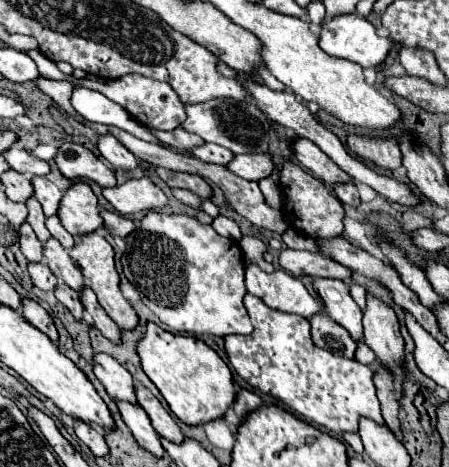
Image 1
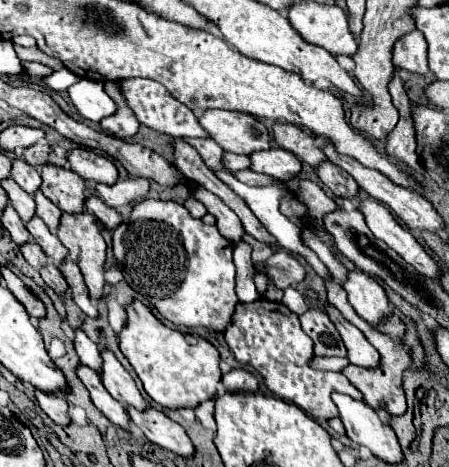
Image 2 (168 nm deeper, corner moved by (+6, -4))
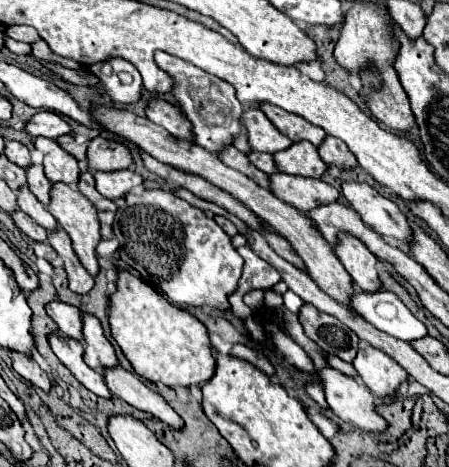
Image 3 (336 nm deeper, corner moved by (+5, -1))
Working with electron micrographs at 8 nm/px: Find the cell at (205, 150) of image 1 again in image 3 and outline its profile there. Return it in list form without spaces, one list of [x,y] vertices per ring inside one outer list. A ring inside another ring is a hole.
[[[252,151],[252,153],[248,155],[248,159],[250,159],[258,169],[262,169],[262,171],[268,173],[268,175],[278,173],[276,163],[274,163],[274,155],[270,155],[270,153],[258,153],[258,151]]]

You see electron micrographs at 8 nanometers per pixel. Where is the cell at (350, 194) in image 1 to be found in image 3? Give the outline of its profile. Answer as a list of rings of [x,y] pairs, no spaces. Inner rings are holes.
[[[328,135],[322,141],[322,145],[318,147],[318,153],[332,167],[338,167],[338,169],[352,169],[352,167],[356,167],[356,159],[350,153],[350,149],[340,139],[334,139],[332,135]]]

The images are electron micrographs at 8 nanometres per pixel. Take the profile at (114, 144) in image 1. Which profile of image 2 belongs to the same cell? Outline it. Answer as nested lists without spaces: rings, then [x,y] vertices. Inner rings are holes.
[[[105,82],[105,90],[107,94],[117,102],[117,114],[113,114],[111,118],[103,118],[99,122],[99,128],[101,132],[105,134],[113,134],[113,138],[125,138],[129,140],[131,136],[137,134],[139,130],[139,122],[135,120],[135,116],[129,112],[129,108],[125,106],[119,90],[117,90],[117,84],[115,82]]]

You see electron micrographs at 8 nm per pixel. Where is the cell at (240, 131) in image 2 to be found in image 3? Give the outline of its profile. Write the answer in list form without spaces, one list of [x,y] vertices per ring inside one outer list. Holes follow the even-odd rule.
[[[258,107],[244,111],[242,119],[244,119],[244,127],[248,131],[248,141],[254,151],[276,153],[276,151],[288,149],[292,145],[292,141],[286,135],[282,135]]]

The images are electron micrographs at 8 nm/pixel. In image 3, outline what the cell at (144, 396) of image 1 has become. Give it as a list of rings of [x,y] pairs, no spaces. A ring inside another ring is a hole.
[[[82,313],[84,361],[98,371],[98,367],[116,367],[118,359],[112,343],[104,337],[100,321],[92,313]]]

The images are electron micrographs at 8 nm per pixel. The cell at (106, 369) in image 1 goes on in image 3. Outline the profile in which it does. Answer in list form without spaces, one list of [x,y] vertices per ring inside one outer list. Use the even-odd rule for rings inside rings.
[[[50,301],[46,303],[46,313],[54,319],[54,323],[58,325],[58,329],[76,339],[76,341],[82,341],[82,317],[80,317],[80,309],[78,307],[72,307],[64,301]]]

